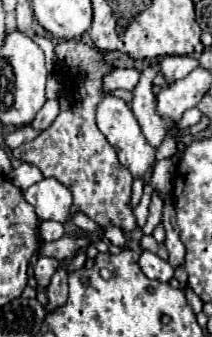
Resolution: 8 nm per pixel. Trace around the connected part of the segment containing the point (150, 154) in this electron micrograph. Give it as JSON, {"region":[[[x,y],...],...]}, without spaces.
{"region":[[[104,96],[104,100],[98,104],[98,110],[96,110],[96,124],[98,124],[100,132],[108,138],[108,142],[114,146],[120,164],[126,166],[134,178],[142,178],[148,172],[148,168],[154,164],[156,150],[146,142],[146,138],[140,130],[140,124],[134,118],[130,106],[120,98]]]}

